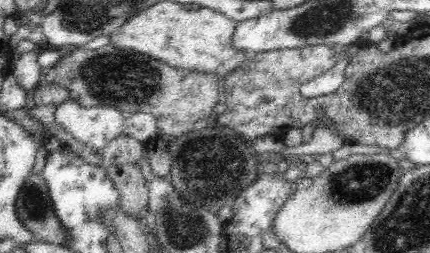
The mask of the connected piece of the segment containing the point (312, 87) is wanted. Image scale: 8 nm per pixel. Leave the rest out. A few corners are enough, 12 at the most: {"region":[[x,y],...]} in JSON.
{"region":[[344,54],[333,68],[300,86],[302,97],[338,92],[349,59]]}

